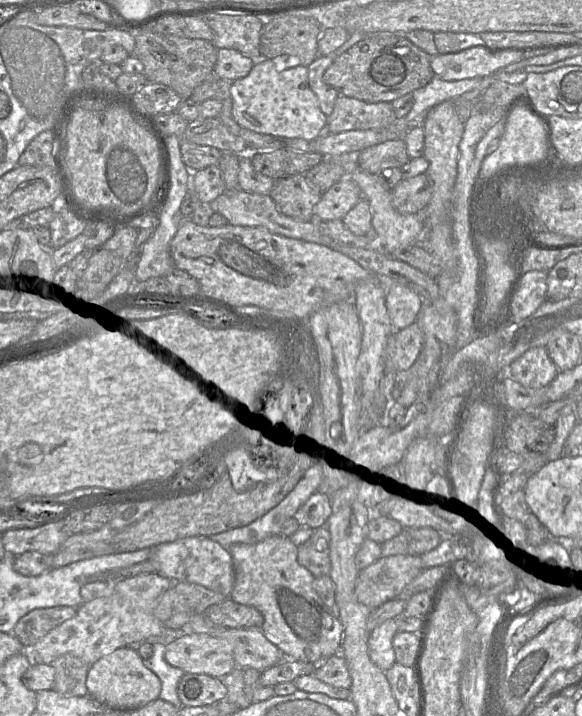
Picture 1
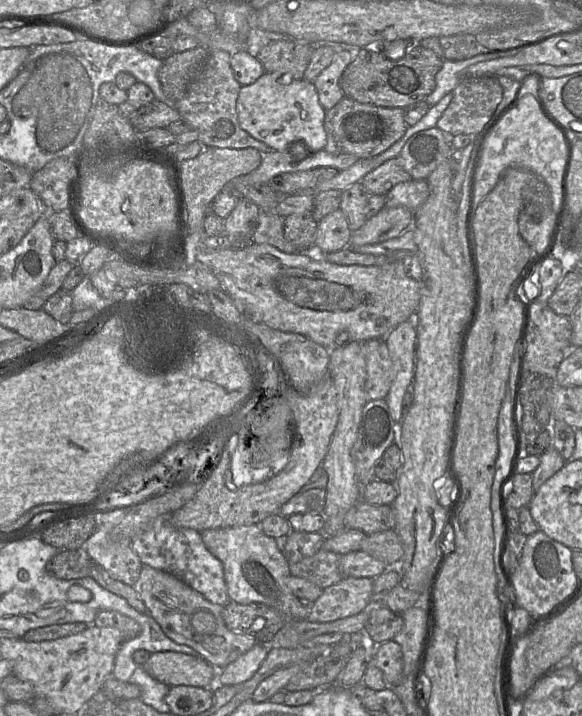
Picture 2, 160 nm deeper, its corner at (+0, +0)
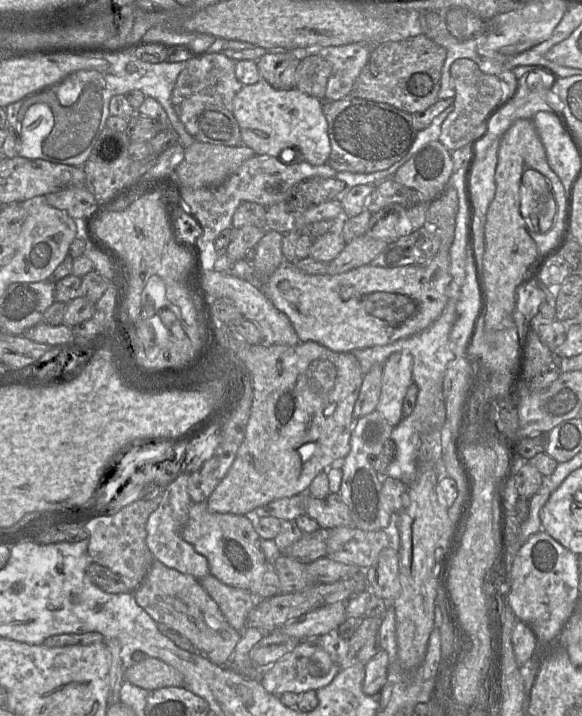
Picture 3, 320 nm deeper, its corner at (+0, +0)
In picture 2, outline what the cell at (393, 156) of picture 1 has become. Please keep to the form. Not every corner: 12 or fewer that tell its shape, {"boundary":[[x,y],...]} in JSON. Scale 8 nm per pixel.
{"boundary":[[401,157],[387,160],[361,180],[368,196],[386,195],[413,179]]}

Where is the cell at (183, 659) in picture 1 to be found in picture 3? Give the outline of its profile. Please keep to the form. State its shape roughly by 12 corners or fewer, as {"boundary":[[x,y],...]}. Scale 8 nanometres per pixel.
{"boundary":[[153,657],[132,664],[124,681],[148,691],[184,687],[178,670]]}

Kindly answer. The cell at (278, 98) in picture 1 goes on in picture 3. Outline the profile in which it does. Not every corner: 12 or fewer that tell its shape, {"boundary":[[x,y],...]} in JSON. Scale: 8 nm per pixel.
{"boundary":[[264,79],[233,115],[256,155],[327,163],[322,100]]}

